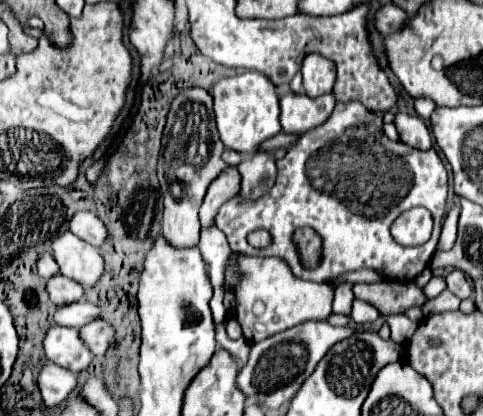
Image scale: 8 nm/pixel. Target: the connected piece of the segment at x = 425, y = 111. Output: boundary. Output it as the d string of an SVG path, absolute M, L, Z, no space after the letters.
M418 97L418 99L414 99L414 109L416 109L416 113L422 117L422 119L430 119L430 113L434 111L434 103L432 101L428 101L426 97Z

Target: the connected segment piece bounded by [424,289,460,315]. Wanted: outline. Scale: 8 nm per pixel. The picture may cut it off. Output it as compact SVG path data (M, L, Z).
M444 289L436 299L428 301L428 303L424 305L424 313L426 313L426 315L432 315L432 313L438 313L438 311L456 309L456 307L458 307L456 303L460 303L460 299L458 299L454 293L450 293L448 289Z

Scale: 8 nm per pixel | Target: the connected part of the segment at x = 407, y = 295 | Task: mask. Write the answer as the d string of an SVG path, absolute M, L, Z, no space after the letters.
M384 281L384 283L374 283L374 285L354 285L352 291L354 291L356 299L364 299L364 301L374 303L374 307L382 315L402 313L408 307L426 303L422 289L414 281L410 281L410 283Z

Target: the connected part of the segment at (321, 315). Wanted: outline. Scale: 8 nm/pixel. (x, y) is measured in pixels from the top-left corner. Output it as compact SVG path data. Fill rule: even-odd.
M232 253L228 265L234 265L240 279L234 287L236 319L248 341L262 341L274 333L300 325L304 321L324 321L332 313L334 287L328 283L312 283L296 279L296 275L276 257L248 257Z

